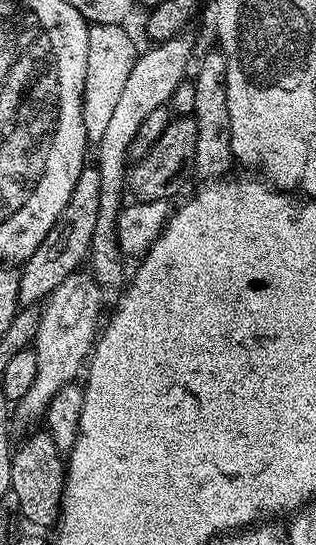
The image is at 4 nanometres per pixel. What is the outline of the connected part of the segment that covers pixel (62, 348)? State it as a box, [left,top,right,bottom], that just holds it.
[16,270,103,421]

